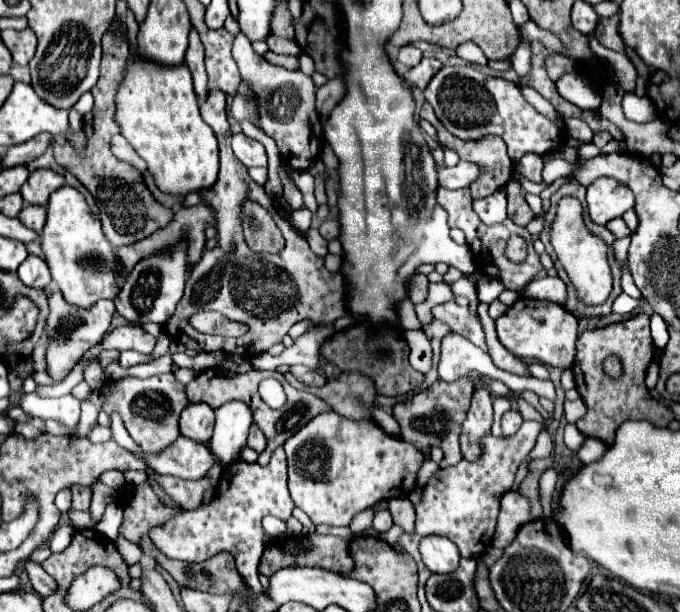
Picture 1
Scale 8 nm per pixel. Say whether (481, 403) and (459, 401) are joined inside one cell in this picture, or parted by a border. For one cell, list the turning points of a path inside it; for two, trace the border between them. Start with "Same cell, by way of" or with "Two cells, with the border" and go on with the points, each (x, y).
Two cells, with the border (464, 458), (460, 448), (459, 435), (461, 434), (461, 427), (467, 416), (467, 411), (470, 409), (473, 393), (478, 390)

